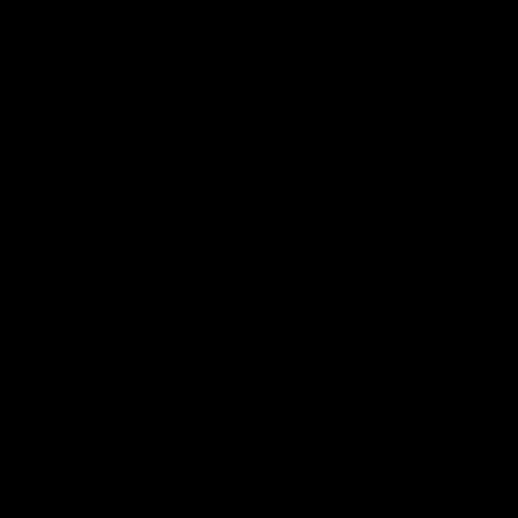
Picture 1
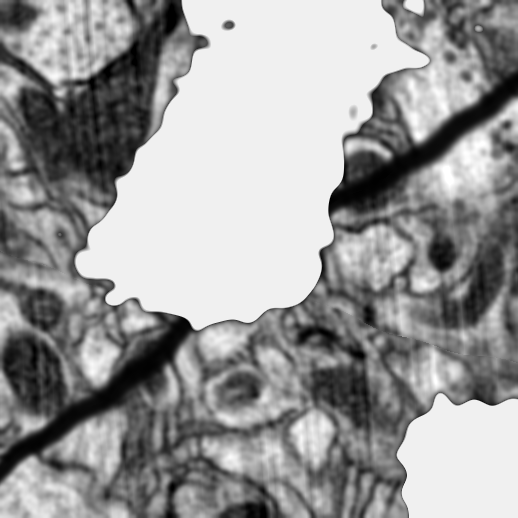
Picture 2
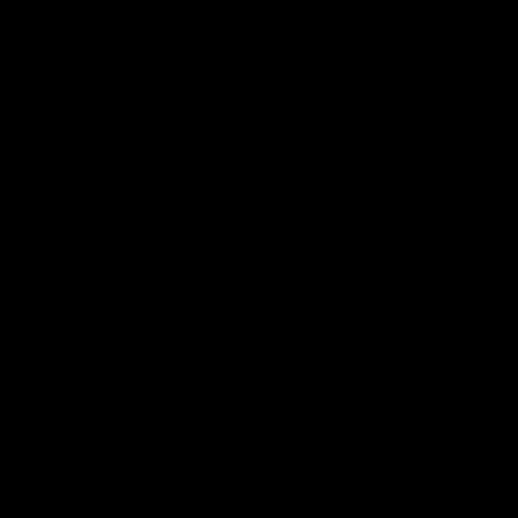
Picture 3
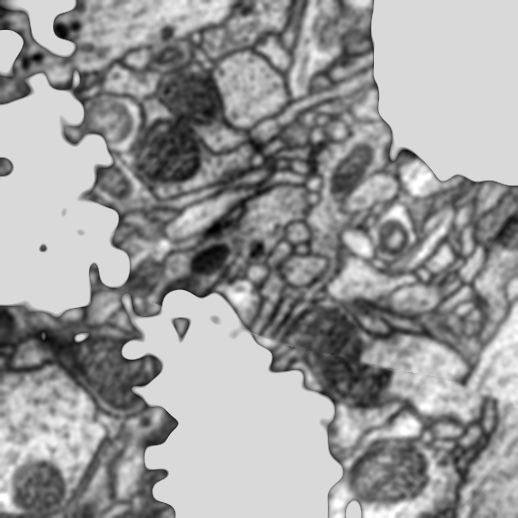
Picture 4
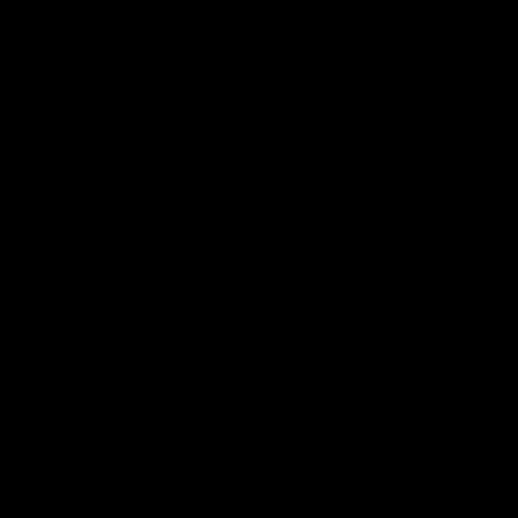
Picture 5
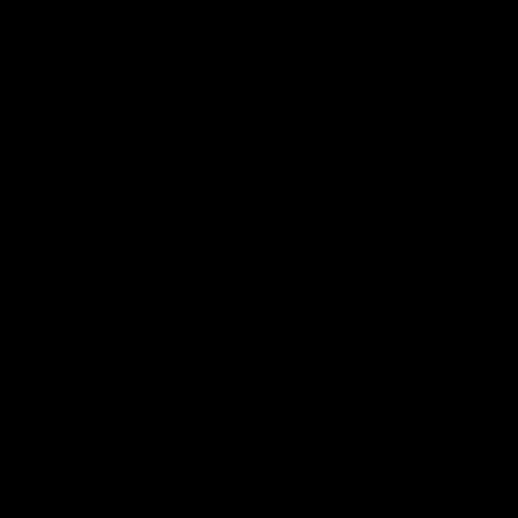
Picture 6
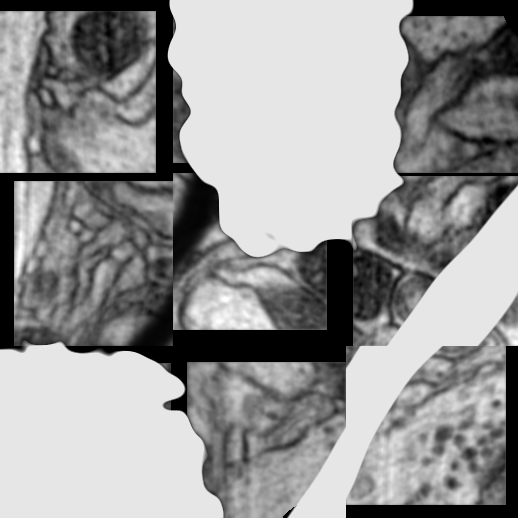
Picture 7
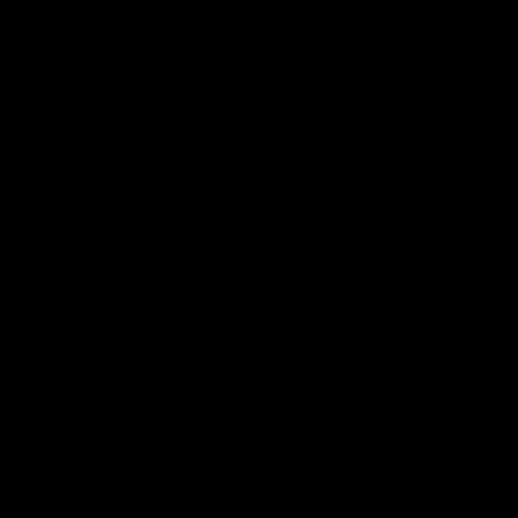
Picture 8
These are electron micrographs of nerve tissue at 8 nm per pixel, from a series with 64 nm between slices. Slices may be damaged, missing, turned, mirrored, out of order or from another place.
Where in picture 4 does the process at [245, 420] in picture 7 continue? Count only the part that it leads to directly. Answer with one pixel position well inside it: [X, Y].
[270, 46]

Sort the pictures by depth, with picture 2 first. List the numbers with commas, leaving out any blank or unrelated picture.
2, 4, 7

